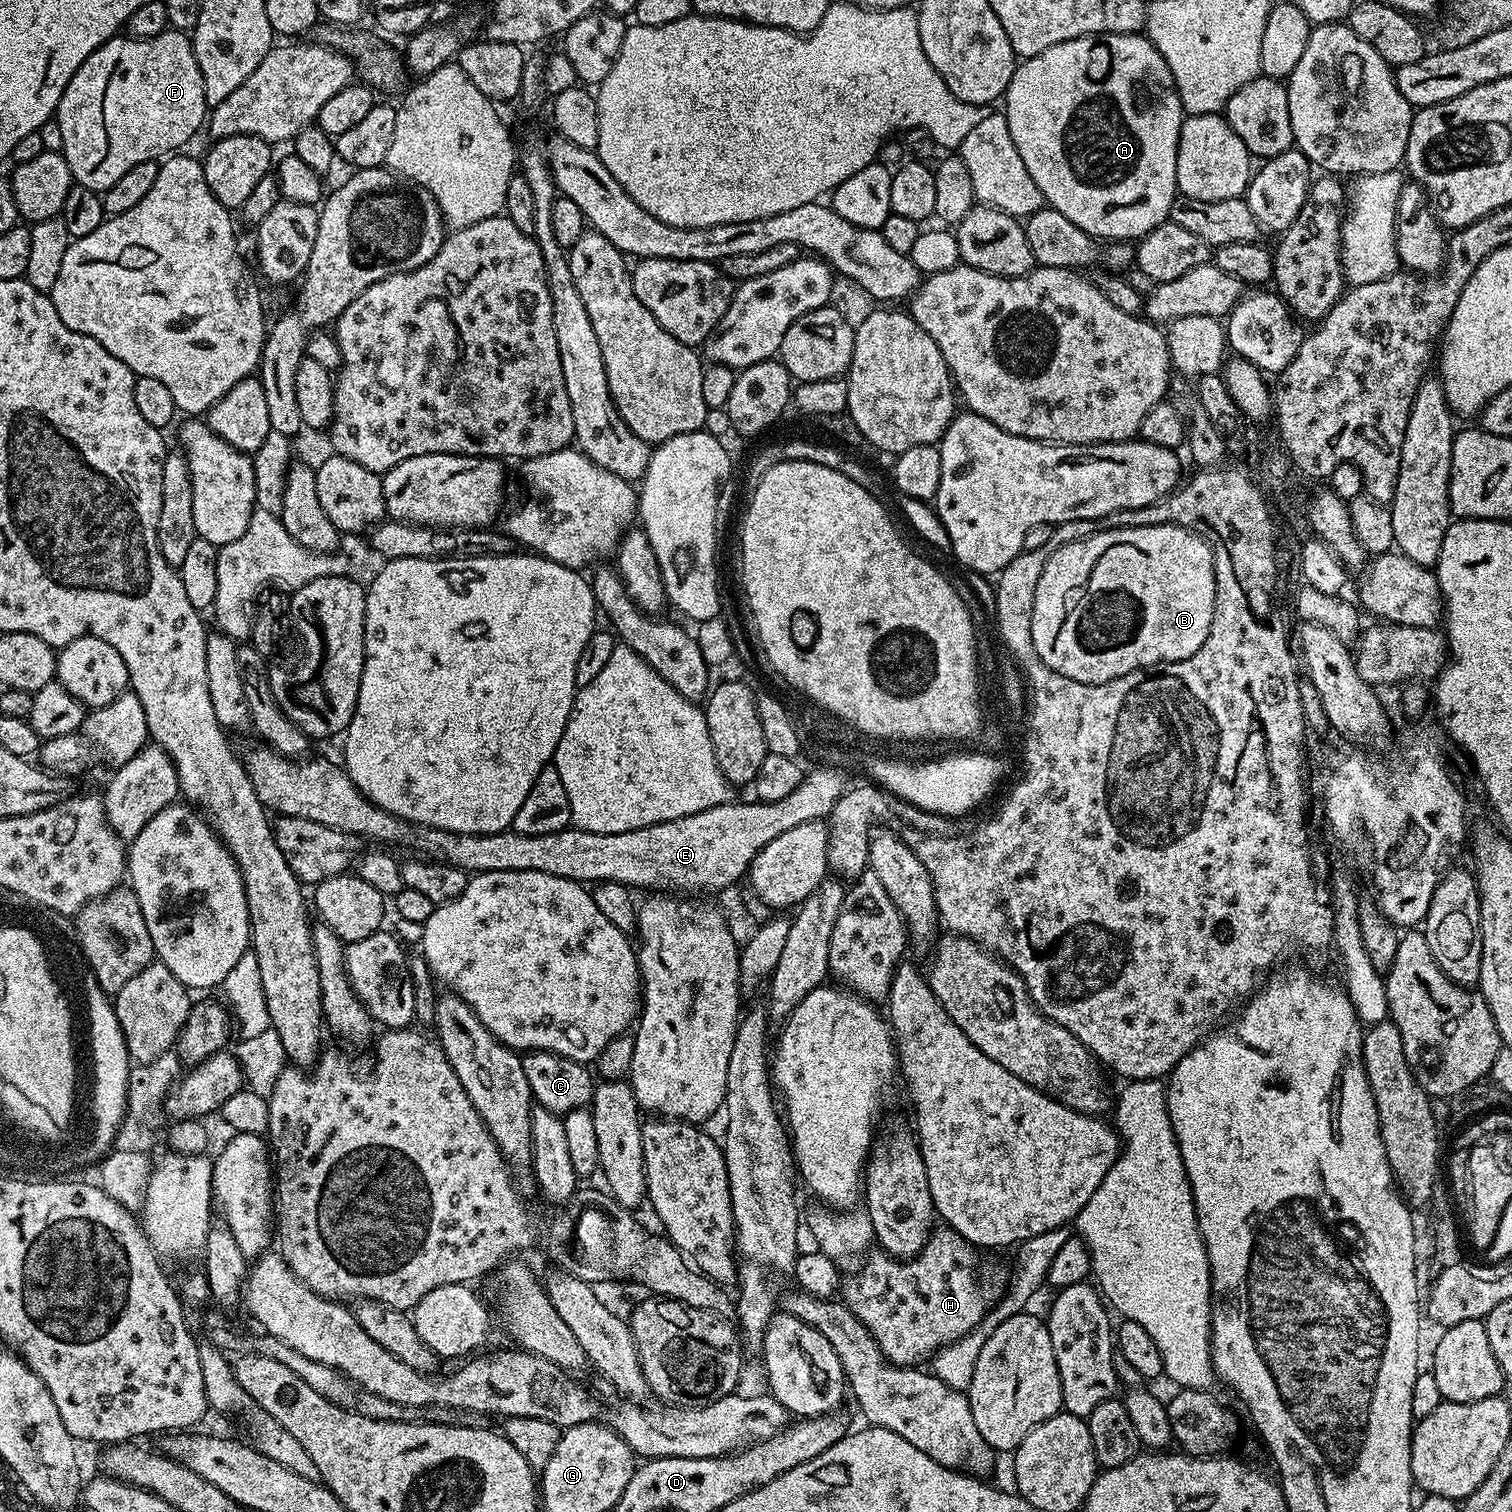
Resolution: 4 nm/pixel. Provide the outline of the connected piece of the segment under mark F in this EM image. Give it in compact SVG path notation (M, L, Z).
M169 30L158 34L154 38L146 38L145 40L134 40L127 34L117 34L112 39L107 40L102 46L98 46L98 50L94 50L94 54L90 54L90 58L86 58L86 62L82 62L82 66L78 66L74 78L70 78L70 82L66 86L66 90L56 107L54 119L62 130L62 146L64 148L62 155L70 166L73 181L86 186L94 193L103 194L107 188L114 186L114 182L118 182L118 178L122 178L122 174L126 174L126 170L138 166L138 162L146 162L147 160L159 161L161 158L183 149L180 147L199 128L201 131L205 127L206 113L209 111L209 108L210 105L208 105L204 97L202 70L198 66L198 58L194 58L194 50L192 49L189 33Z

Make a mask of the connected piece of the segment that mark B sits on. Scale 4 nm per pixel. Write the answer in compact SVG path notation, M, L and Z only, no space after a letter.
M1147 524L1137 528L1119 528L1109 532L1099 532L1086 537L1085 540L1070 542L1062 546L1062 550L1054 550L1050 554L1050 562L1046 562L1046 570L1042 570L1042 578L1038 578L1038 590L1034 590L1034 614L1032 615L1034 650L1038 650L1038 658L1042 658L1042 662L1046 662L1050 670L1066 678L1074 678L1074 682L1105 684L1139 668L1155 668L1158 664L1169 664L1175 660L1190 658L1202 646L1202 642L1206 642L1210 634L1215 597L1214 558L1210 546L1198 533L1186 530L1177 524Z

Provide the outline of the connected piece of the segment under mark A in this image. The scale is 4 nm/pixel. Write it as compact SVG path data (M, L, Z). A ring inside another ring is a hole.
M1102 32L1094 36L1080 36L1077 40L1067 40L1050 46L1037 56L1021 59L1010 78L1010 86L1002 97L1002 111L1008 119L1010 138L1014 138L1014 146L1018 146L1018 154L1022 157L1022 162L1026 162L1026 170L1030 178L1034 178L1034 186L1038 186L1038 190L1043 194L1047 207L1058 210L1058 214L1066 214L1066 218L1070 218L1074 226L1086 230L1086 234L1104 242L1136 242L1171 217L1172 203L1176 201L1178 195L1176 147L1186 109L1180 101L1176 83L1170 74L1170 66L1166 66L1166 58L1158 54L1158 50L1149 42L1147 35L1131 32Z

